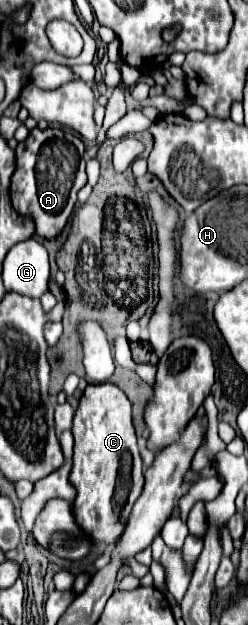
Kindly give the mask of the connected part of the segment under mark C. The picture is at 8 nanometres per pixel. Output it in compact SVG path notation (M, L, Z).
M113 383L89 385L75 411L71 431L75 437L75 453L69 481L77 491L73 515L77 525L91 537L93 547L101 543L111 547L121 537L129 511L144 485L144 465L131 423L131 403L127 395Z

